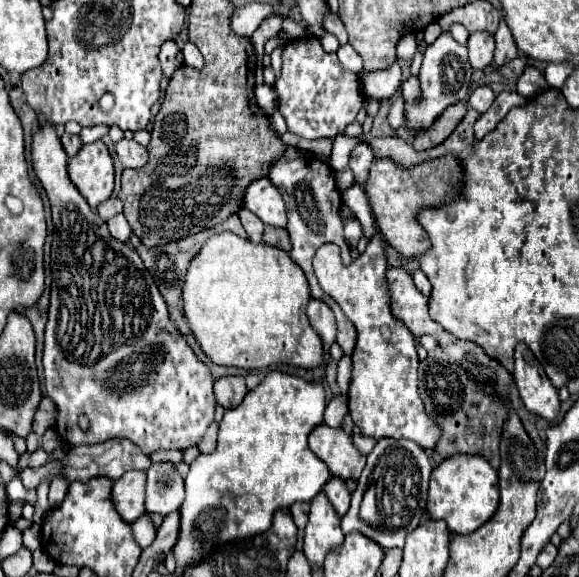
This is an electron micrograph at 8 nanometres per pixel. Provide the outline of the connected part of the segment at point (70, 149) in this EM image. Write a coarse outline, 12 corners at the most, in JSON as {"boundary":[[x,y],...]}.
{"boundary":[[64,133],[62,145],[68,157],[80,151],[82,141],[78,135]]}

